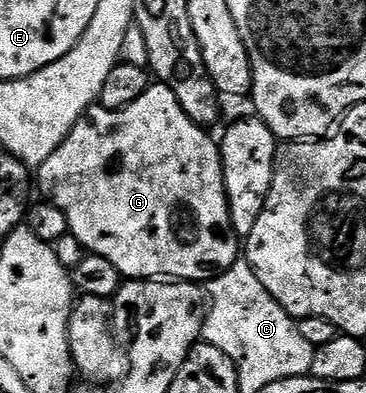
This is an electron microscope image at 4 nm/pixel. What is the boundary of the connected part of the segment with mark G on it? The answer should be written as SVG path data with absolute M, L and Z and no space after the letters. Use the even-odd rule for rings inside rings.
M152 82L137 101L133 101L128 107L122 107L116 111L110 111L98 105L90 107L77 121L77 125L69 133L69 137L45 161L37 168L37 187L43 190L42 198L53 202L57 209L61 209L67 215L67 225L70 234L81 241L81 245L90 254L105 257L105 261L119 270L120 276L131 281L183 281L202 284L204 281L216 279L221 273L225 273L228 265L236 262L241 255L241 243L235 230L231 227L229 217L229 205L227 204L227 190L223 184L223 157L221 147L206 135L208 133L202 126L194 123L178 103L177 97L171 88L163 82ZM91 167L115 167L115 171L94 171Z

